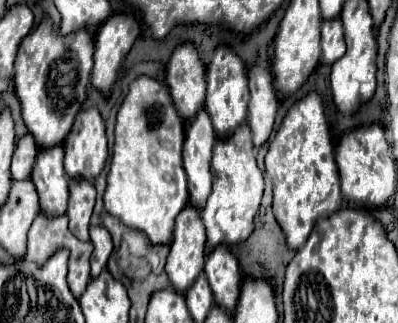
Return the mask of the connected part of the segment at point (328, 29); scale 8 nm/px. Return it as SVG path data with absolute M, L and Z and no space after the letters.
M339 18L323 20L321 24L321 60L325 64L333 64L345 54L345 32Z

